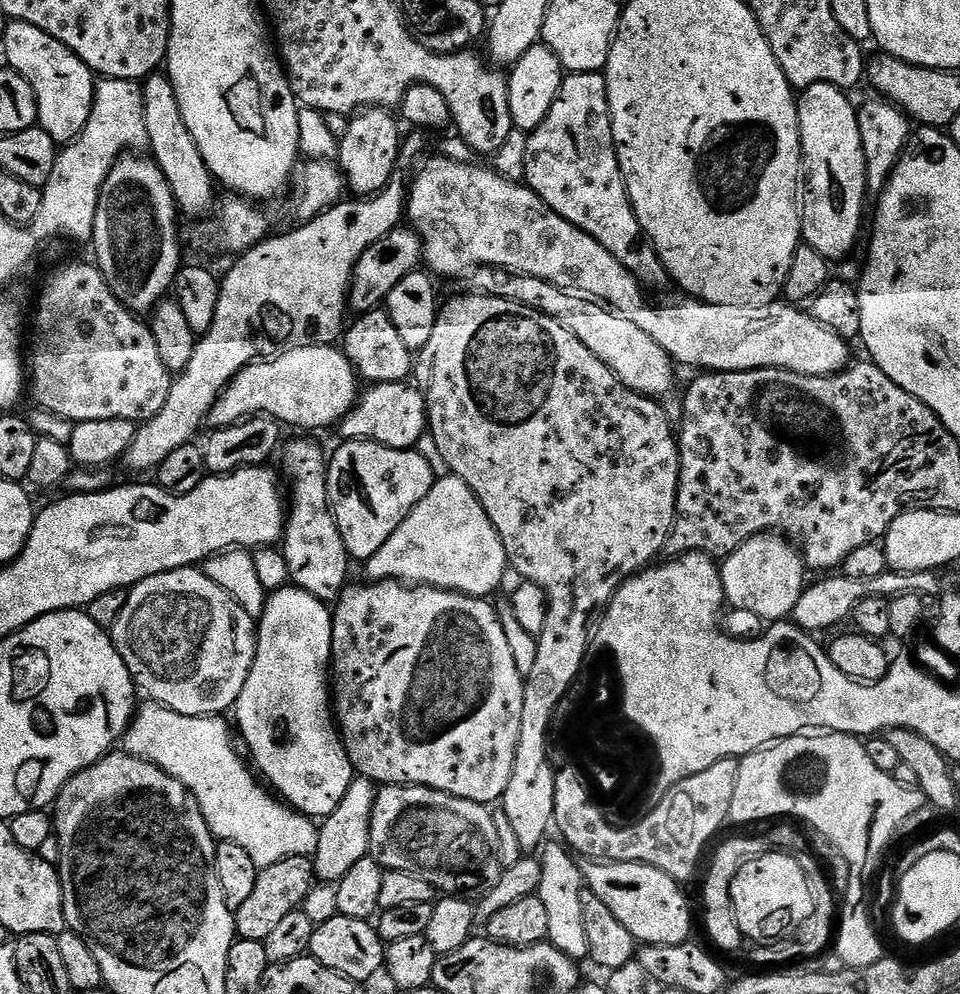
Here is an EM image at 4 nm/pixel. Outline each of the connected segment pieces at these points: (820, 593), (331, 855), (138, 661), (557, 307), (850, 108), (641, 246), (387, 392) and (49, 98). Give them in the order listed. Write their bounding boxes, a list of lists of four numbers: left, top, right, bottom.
[[791,571,940,634],[314,778,378,885],[110,566,256,717],[467,267,678,398],[796,84,869,262],[524,72,666,289],[338,382,429,450],[2,21,96,146]]

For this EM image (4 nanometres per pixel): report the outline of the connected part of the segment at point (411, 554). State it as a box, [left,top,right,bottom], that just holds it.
[366,474,509,598]

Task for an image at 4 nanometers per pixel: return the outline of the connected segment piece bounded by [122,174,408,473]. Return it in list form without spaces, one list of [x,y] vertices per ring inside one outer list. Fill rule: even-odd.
[[[400,174],[393,175],[391,182],[367,198],[348,198],[326,209],[321,216],[301,223],[293,232],[284,232],[281,236],[269,235],[268,239],[256,244],[239,257],[240,260],[225,276],[222,276],[218,310],[214,310],[214,322],[208,332],[197,339],[196,349],[190,357],[190,366],[179,373],[172,381],[172,389],[166,398],[166,406],[154,414],[154,418],[143,421],[137,427],[136,437],[128,453],[124,455],[123,467],[132,472],[151,473],[169,454],[174,454],[178,446],[186,446],[197,439],[196,435],[206,424],[209,408],[217,400],[225,386],[238,375],[247,364],[255,364],[256,335],[261,332],[269,336],[276,344],[299,346],[301,344],[335,345],[341,339],[346,328],[344,312],[348,308],[348,283],[352,281],[352,271],[374,242],[386,238],[394,229],[401,227],[406,216],[408,190],[406,180]]]

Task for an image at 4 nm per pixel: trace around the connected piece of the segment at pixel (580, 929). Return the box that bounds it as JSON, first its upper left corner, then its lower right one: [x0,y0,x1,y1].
[538,843,588,962]

